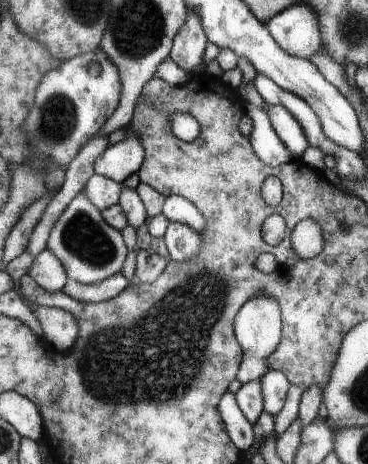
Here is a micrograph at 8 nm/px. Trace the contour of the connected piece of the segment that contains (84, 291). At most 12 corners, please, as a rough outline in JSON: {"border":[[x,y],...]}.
{"border":[[120,272],[97,284],[68,280],[62,291],[94,303],[120,295],[130,284]]}

